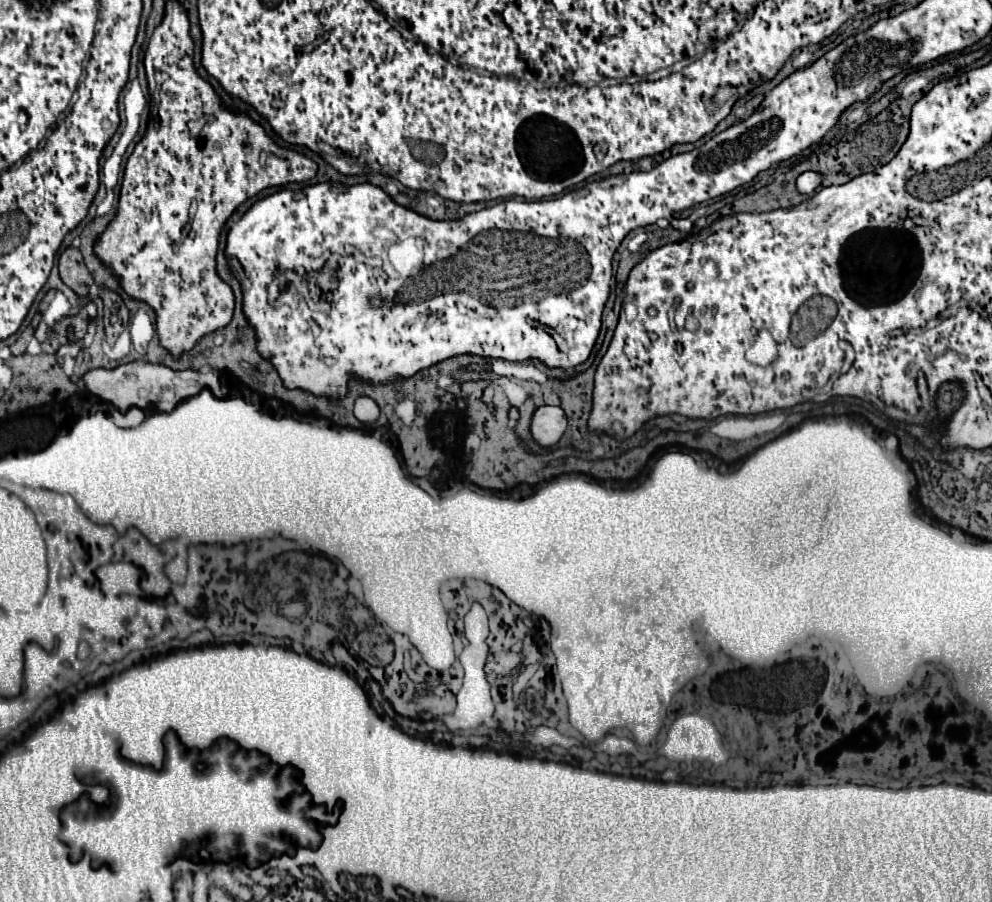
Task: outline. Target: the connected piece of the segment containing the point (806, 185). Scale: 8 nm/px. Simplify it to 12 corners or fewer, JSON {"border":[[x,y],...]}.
{"border":[[807,170],[797,176],[797,192],[813,194],[823,180],[821,172]]}

